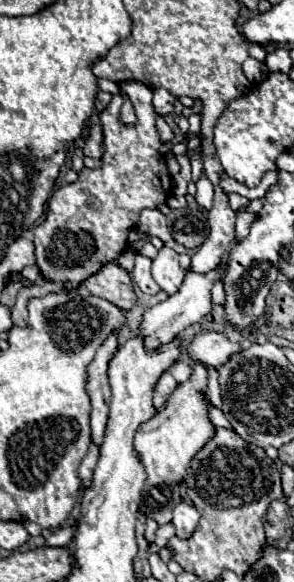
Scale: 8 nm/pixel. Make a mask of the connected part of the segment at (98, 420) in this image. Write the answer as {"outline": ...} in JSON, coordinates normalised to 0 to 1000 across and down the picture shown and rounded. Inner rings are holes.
{"outline":[[[384,567],[371,581],[337,595],[316,622],[296,629],[296,677],[310,684],[310,756],[350,759],[378,670],[364,663],[364,629],[405,598],[405,567]]]}

